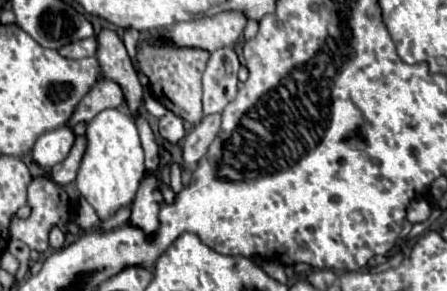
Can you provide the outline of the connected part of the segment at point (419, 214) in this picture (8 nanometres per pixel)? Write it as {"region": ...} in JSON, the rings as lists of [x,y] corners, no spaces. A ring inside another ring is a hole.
{"region":[[[416,199],[408,205],[408,221],[414,223],[422,223],[430,217],[430,203],[426,199]]]}

